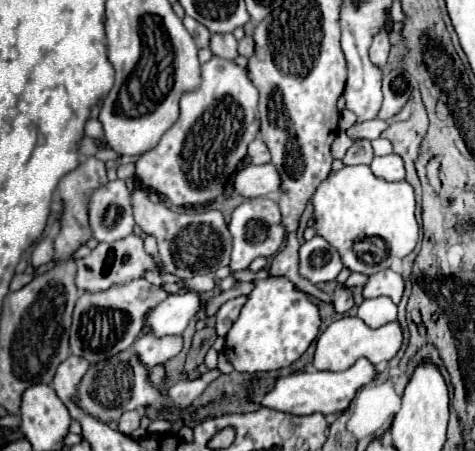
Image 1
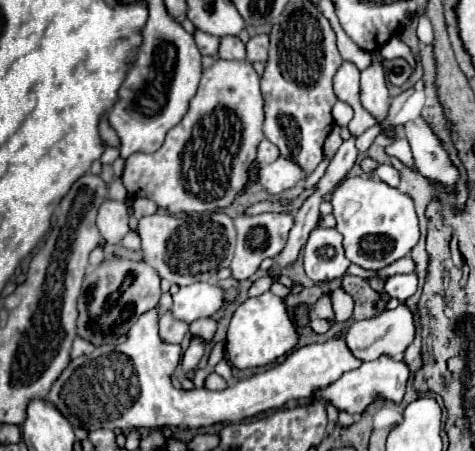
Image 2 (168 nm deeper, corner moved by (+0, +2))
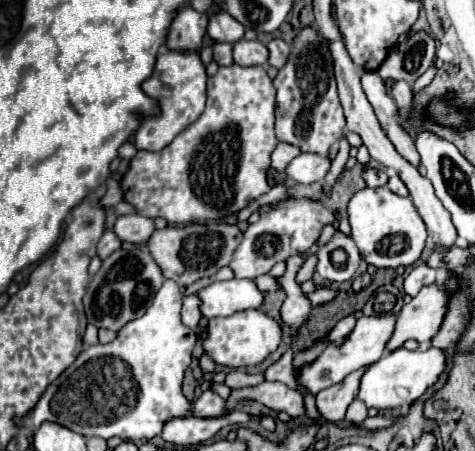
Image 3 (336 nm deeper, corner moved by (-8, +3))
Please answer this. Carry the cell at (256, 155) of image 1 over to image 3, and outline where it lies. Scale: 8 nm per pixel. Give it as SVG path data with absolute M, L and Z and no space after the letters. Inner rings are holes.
M278 143L276 149L272 151L272 167L276 171L284 171L284 167L296 157L300 155L300 149L298 147L292 147L288 143Z

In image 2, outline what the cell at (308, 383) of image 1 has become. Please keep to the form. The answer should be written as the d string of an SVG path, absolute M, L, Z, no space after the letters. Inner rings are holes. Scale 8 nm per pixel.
M380 356L372 362L364 362L360 368L352 372L346 372L340 380L330 384L328 388L318 390L314 396L332 402L338 410L346 410L348 414L362 414L372 402L378 400L390 400L394 404L400 404L406 392L408 378L410 378L410 368L404 360L392 360L390 356Z

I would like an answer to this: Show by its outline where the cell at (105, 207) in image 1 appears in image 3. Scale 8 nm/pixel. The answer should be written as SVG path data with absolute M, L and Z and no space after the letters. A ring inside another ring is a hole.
M120 215L114 223L114 233L128 243L146 243L154 231L154 221L144 215Z

